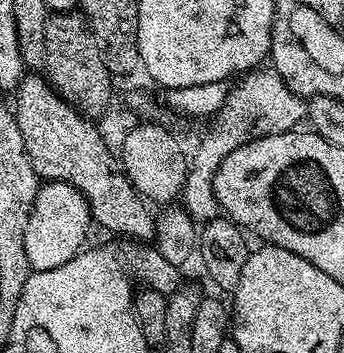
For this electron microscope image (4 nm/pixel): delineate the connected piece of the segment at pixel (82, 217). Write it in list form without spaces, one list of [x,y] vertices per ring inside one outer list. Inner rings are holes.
[[[49,180],[41,183],[36,192],[34,206],[30,210],[28,225],[24,231],[26,234],[26,258],[30,258],[33,269],[38,272],[54,270],[54,266],[62,266],[66,262],[70,262],[70,258],[77,256],[85,247],[84,239],[88,236],[88,224],[92,223],[92,212],[88,209],[88,202],[77,188],[61,180]]]

